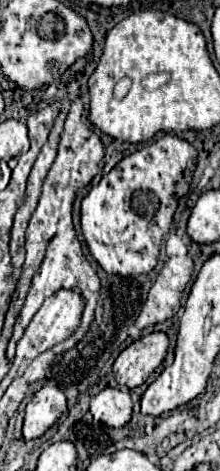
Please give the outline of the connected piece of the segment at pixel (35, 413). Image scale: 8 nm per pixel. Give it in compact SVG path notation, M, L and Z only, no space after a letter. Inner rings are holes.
M44 385L26 405L26 417L22 435L24 439L36 439L46 433L66 413L66 395L54 385Z

